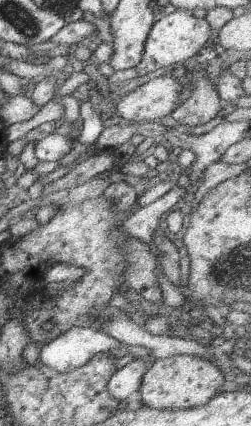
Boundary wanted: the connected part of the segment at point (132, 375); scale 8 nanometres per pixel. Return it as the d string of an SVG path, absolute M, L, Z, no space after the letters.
M143 357L134 358L119 368L108 381L108 390L116 400L125 400L131 391L137 391L148 368Z

